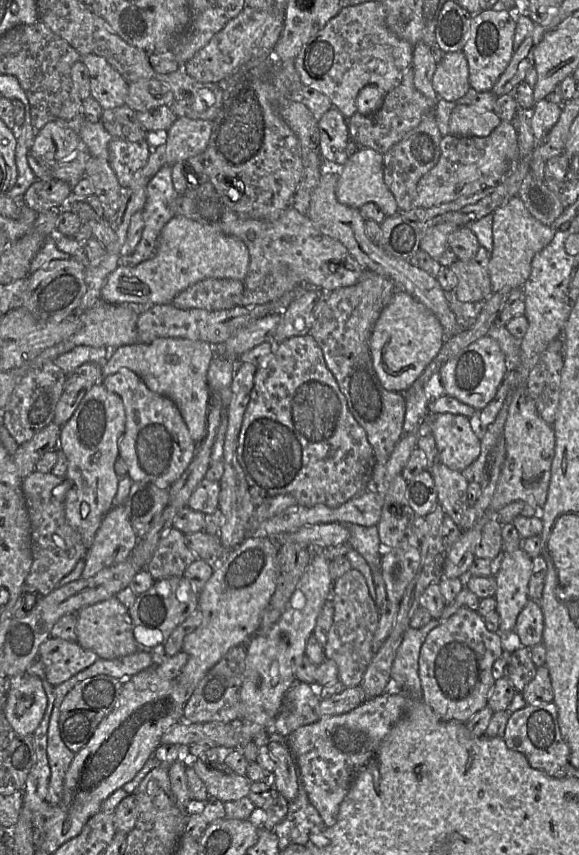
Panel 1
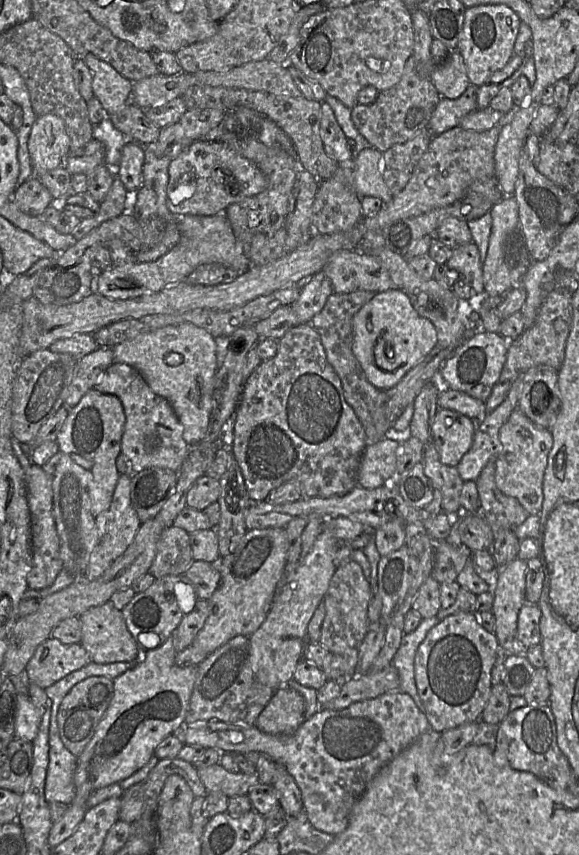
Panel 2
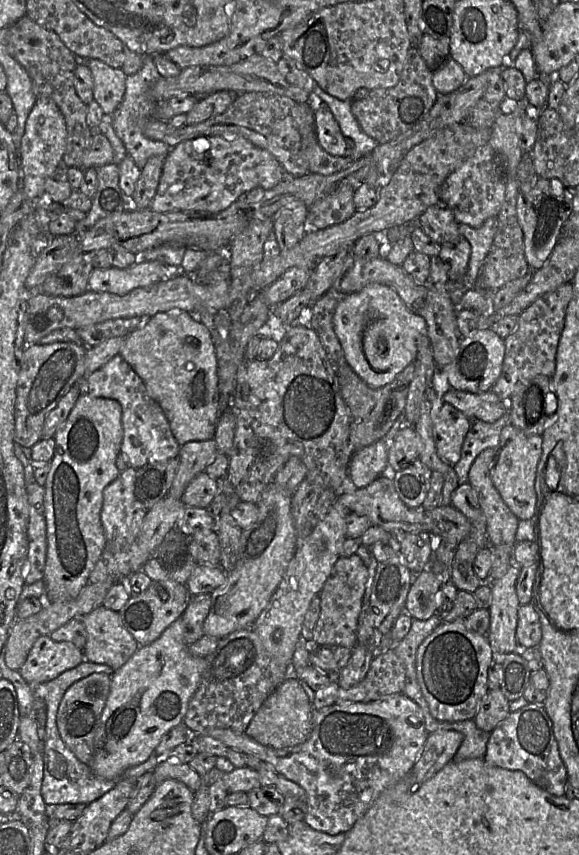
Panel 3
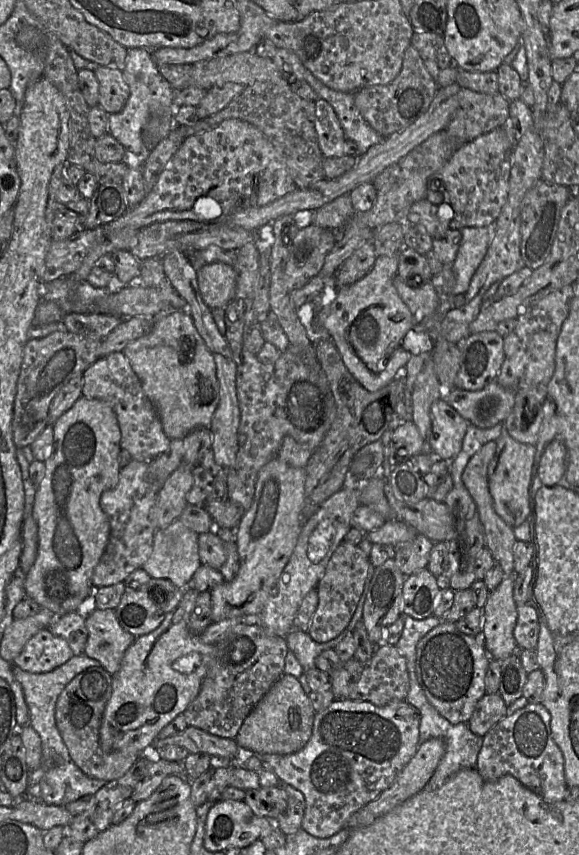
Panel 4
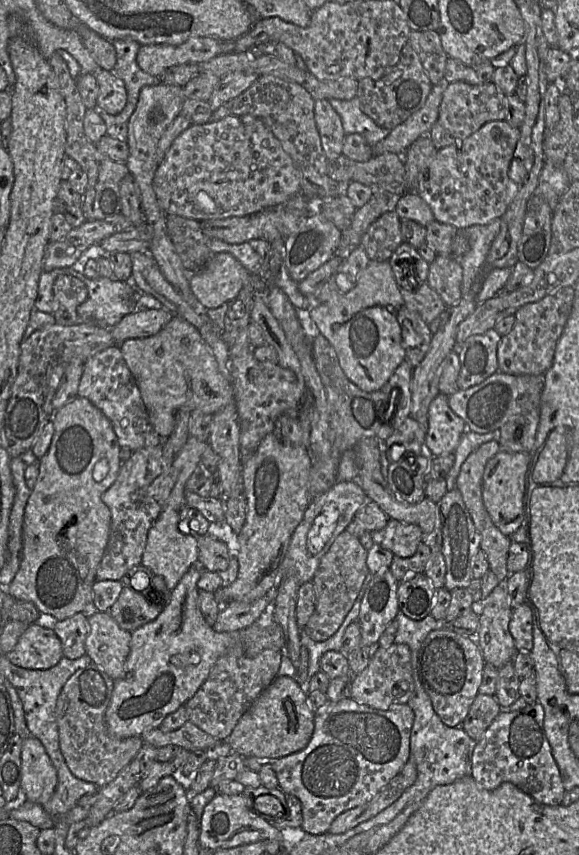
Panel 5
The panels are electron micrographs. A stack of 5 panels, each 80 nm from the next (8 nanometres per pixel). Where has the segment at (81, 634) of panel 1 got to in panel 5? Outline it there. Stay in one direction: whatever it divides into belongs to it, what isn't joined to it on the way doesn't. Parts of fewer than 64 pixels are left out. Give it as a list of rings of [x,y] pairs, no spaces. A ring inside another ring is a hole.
[[[109,612],[87,616],[85,654],[111,679],[125,675],[124,664],[130,652],[131,632],[121,629]]]

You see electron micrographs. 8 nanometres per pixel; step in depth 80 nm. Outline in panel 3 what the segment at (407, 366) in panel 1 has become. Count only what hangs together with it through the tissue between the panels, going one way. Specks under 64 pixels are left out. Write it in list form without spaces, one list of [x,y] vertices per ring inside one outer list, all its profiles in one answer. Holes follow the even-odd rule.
[[[378,283],[356,293],[340,295],[333,327],[348,365],[372,389],[391,383],[413,363],[419,339],[428,336],[424,318],[411,312],[394,289]]]

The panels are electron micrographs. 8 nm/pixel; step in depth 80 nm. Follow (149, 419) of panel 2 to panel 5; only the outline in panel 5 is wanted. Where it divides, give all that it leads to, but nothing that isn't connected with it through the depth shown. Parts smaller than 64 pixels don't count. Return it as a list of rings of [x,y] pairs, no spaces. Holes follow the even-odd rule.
[[[114,344],[84,361],[78,396],[88,399],[110,420],[121,447],[135,451],[158,446],[163,442],[164,439],[150,423],[139,387],[126,365],[119,345]]]

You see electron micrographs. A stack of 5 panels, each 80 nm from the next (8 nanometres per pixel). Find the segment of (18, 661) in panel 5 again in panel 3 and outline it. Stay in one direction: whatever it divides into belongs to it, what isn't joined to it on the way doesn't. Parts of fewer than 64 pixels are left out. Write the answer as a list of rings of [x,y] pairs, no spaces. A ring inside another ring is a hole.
[[[43,635],[34,642],[19,672],[29,685],[36,685],[76,667],[83,659],[83,650],[72,643],[57,642],[49,635]]]

